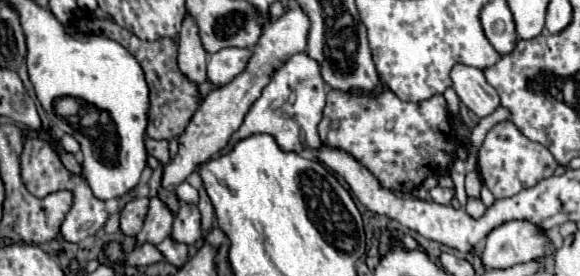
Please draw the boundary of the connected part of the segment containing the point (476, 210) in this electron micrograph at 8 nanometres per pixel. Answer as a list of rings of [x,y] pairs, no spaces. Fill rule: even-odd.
[[[468,198],[468,204],[466,204],[466,212],[472,216],[472,218],[482,218],[486,214],[486,206],[482,204],[482,200],[470,200]]]

